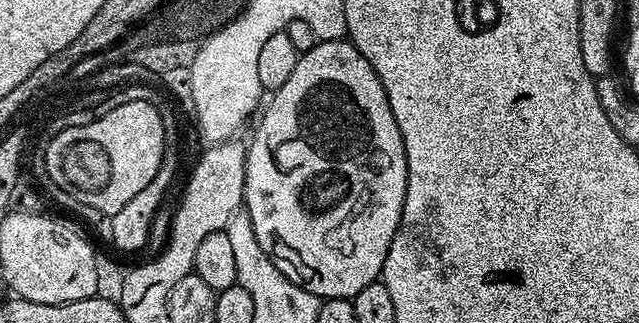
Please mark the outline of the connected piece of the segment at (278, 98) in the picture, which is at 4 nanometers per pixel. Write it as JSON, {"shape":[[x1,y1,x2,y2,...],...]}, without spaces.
{"shape":[[346,38,319,41,308,51,304,50,297,61,297,69,293,69,293,77,281,85,270,96,271,104,262,108,258,116,259,124,255,127,255,136,247,143,247,164,245,165,245,189,243,201,245,212,251,218,251,231,255,234,255,243,262,254,268,255,299,287,324,299,351,299,365,285,376,282,383,274,385,257,389,253,389,245,393,241,393,233,397,233,397,225,401,221,405,189,407,188,407,162,405,161,405,145,401,141,401,129,397,129,397,117,393,117,393,109,389,109,389,97,369,61,355,48,354,43]]}

